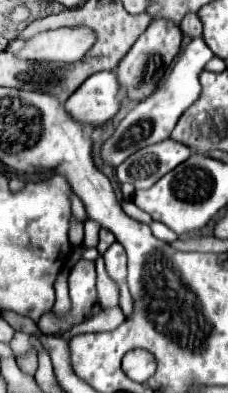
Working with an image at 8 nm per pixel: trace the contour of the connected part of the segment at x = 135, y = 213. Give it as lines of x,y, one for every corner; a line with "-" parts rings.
123,200
121,206
123,206
123,210
125,210
131,218
135,218
135,220
139,220
139,222
145,222
145,224
151,224
151,222
153,222
153,218
151,218
149,214
145,214
141,208
137,208
131,200

